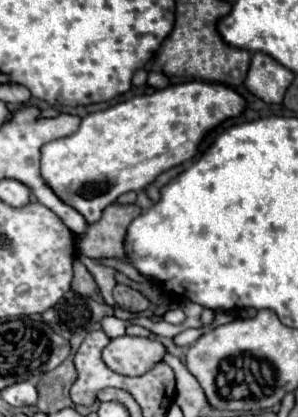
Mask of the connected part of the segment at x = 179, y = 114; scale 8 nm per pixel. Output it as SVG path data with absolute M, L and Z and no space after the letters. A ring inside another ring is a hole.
M188 81L180 85L170 85L150 95L132 97L108 109L86 115L80 123L80 129L70 137L62 137L46 143L40 149L42 153L40 175L60 201L74 207L88 223L94 223L94 219L98 219L98 215L102 215L102 211L110 203L114 203L122 193L142 191L160 173L168 171L174 165L190 161L196 155L196 147L204 139L204 135L222 121L230 117L238 117L244 111L244 107L246 101L236 91L206 81Z

